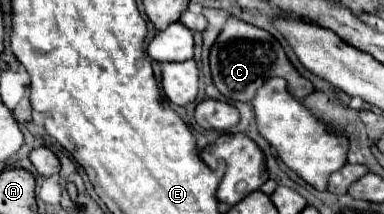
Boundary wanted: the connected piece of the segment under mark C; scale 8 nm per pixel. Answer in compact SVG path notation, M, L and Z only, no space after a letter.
M228 19L210 49L210 71L216 89L226 97L226 101L250 101L256 89L262 87L268 77L282 77L288 83L288 91L302 99L312 93L312 83L304 79L288 61L282 45L268 33L248 23L240 23L240 19Z

